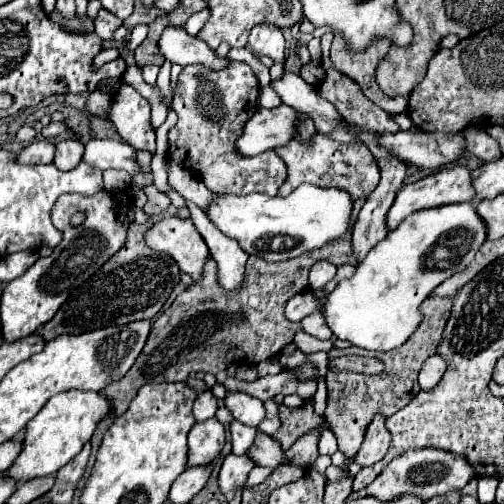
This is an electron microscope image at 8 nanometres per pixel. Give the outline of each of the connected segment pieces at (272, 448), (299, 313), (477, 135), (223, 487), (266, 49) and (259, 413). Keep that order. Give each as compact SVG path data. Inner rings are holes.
M262 431L256 433L256 441L254 441L254 447L250 449L250 459L260 465L260 467L278 467L282 461L284 461L284 449L282 445L272 437L272 435L266 435Z
M314 291L298 293L286 303L286 317L290 321L302 321L312 313L322 313L322 307L324 303L314 295Z
M466 127L466 131L464 131L464 145L466 145L466 153L476 155L482 161L494 161L494 159L502 157L498 141L492 139L484 129Z
M230 453L224 459L220 475L218 475L220 491L228 493L228 491L242 489L246 485L246 479L248 479L248 473L252 471L252 467L254 467L254 463L248 457L236 457L234 453Z
M260 23L250 31L248 49L254 55L266 55L274 63L284 65L284 35L278 27L272 27L270 23Z
M226 393L226 407L232 411L234 419L250 425L250 427L258 427L260 421L266 417L266 409L264 403L256 397L250 397L246 393Z

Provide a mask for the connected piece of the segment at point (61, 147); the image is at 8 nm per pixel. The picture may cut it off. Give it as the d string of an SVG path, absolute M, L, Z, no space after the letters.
M62 139L56 143L56 155L54 155L54 165L60 167L62 171L68 171L70 167L76 167L82 159L84 145L76 139Z

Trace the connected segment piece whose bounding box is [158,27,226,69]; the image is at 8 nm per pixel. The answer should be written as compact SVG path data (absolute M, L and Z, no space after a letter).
M166 27L160 41L158 41L160 55L170 63L178 63L182 67L202 63L210 69L224 67L226 59L218 59L206 43L198 41L196 37L188 35L182 27Z

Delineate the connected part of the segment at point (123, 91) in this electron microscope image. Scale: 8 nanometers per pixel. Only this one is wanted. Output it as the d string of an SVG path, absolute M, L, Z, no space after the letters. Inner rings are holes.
M120 81L118 99L114 99L110 121L114 123L118 135L134 149L156 149L156 137L150 123L150 103L126 81Z

